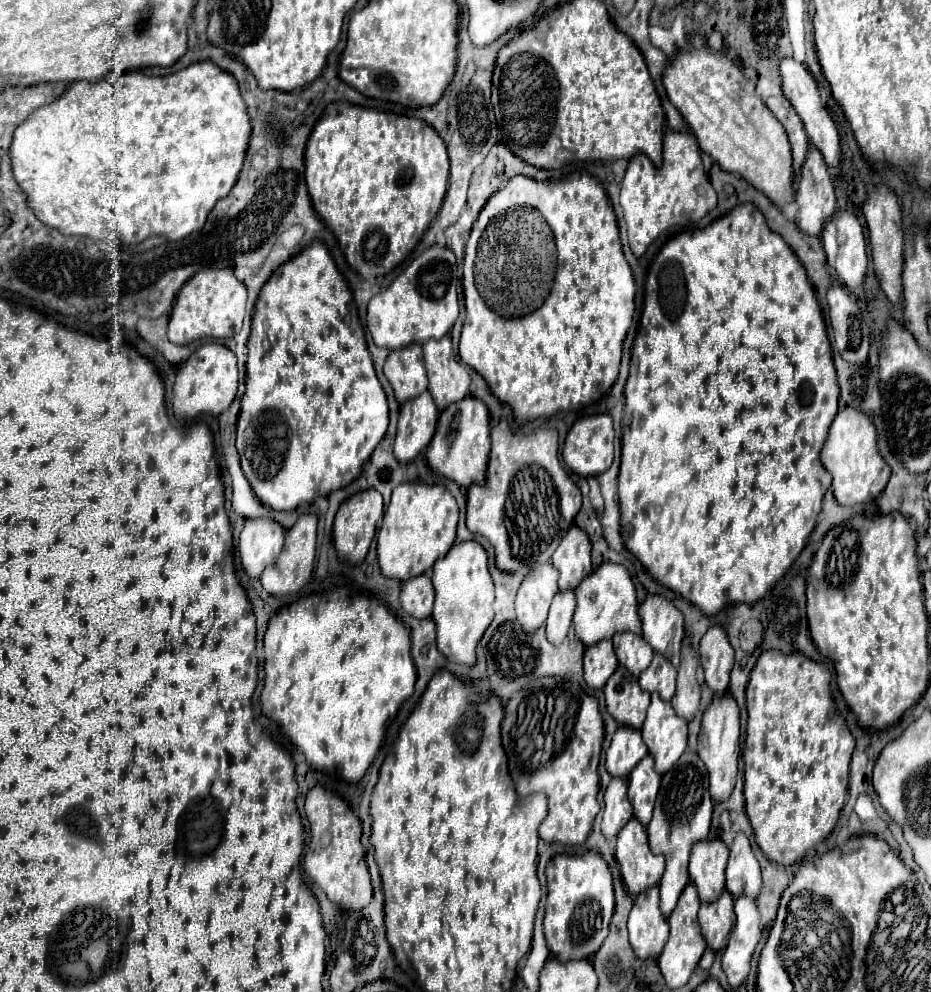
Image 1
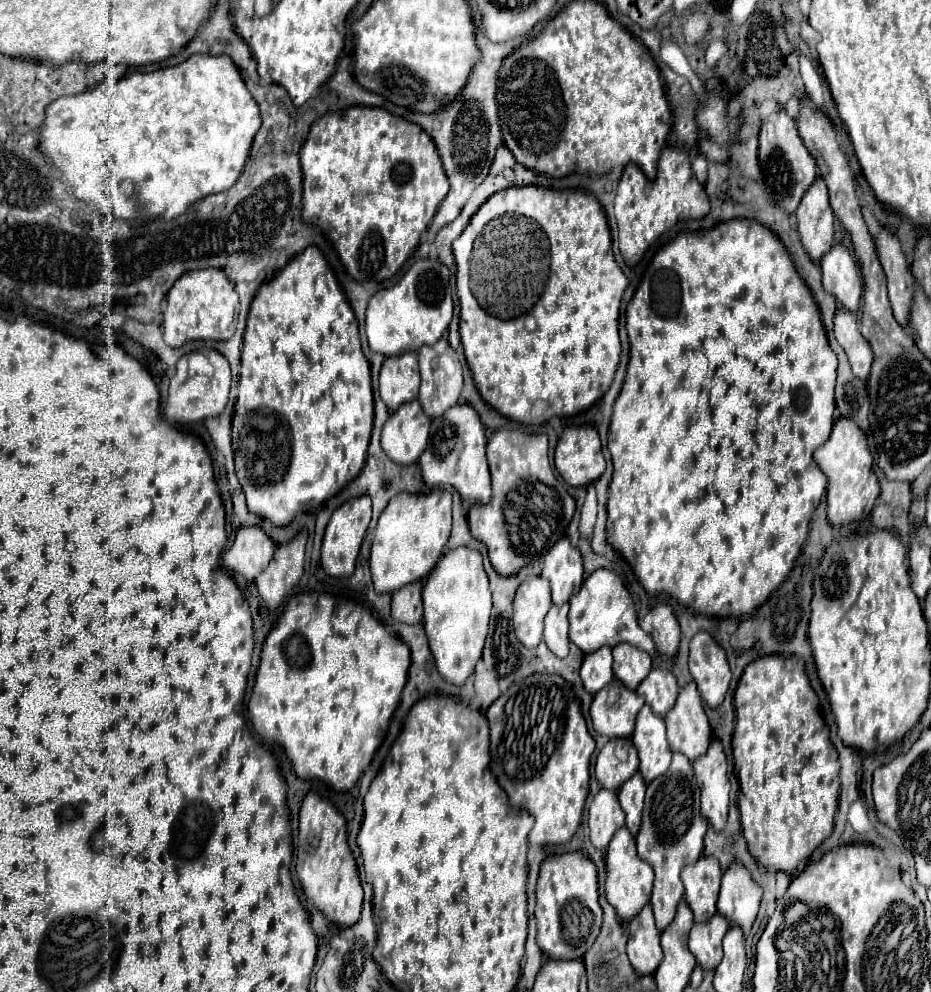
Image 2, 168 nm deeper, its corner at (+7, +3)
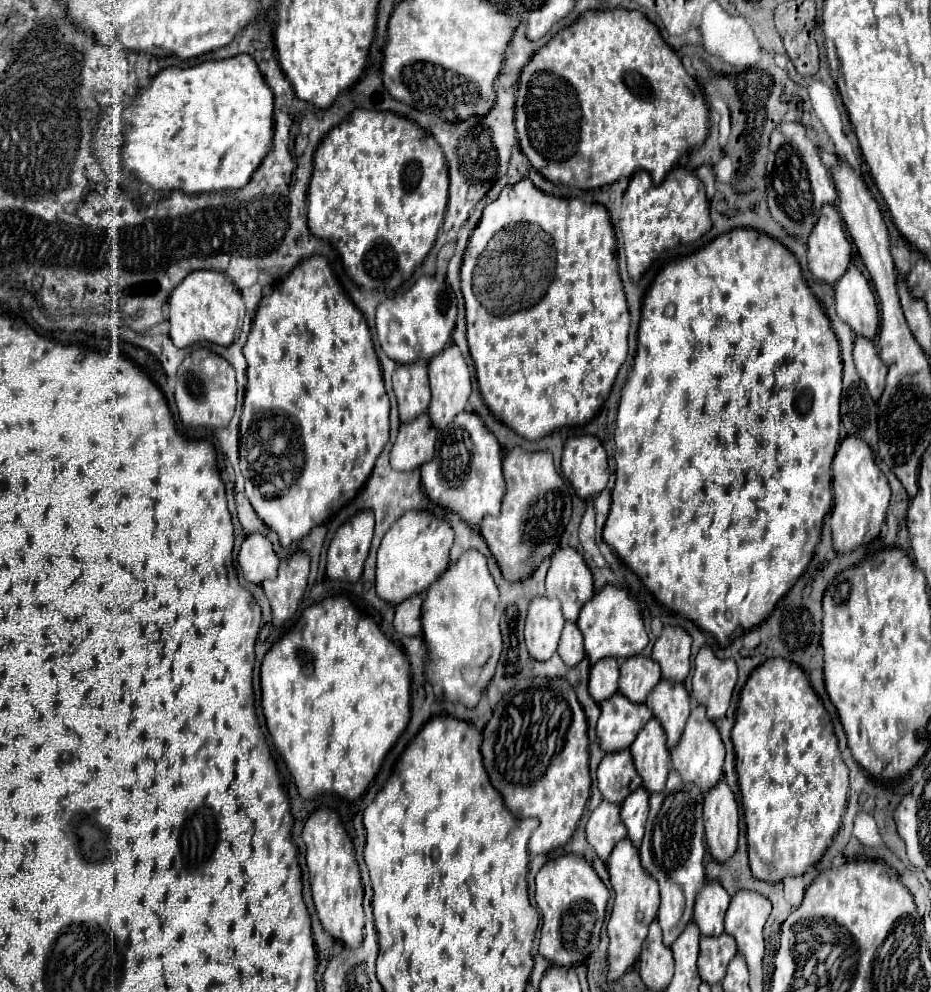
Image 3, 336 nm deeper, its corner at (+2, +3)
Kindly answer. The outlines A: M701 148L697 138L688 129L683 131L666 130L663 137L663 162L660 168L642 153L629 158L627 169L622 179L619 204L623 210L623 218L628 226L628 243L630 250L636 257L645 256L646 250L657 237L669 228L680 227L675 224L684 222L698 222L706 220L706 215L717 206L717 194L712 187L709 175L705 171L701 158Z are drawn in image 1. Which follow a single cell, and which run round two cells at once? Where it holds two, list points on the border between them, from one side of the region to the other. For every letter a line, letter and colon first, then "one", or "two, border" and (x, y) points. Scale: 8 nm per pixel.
A: one

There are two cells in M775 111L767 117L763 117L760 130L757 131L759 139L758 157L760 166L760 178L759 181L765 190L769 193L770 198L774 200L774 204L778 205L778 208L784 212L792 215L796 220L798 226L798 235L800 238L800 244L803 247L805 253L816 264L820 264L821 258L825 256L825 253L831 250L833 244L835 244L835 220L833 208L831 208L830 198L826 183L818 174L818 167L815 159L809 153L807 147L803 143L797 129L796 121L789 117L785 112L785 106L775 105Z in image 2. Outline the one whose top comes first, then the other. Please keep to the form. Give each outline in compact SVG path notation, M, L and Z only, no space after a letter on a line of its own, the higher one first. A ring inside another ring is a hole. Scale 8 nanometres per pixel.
M775 105L774 108L775 111L769 117L763 117L760 130L756 133L759 139L759 181L765 186L774 204L794 218L805 192L808 192L819 176L818 167L799 135L796 121L785 112L785 106Z
M817 176L815 184L801 200L794 217L798 226L800 244L805 253L816 264L835 244L835 220L826 183Z

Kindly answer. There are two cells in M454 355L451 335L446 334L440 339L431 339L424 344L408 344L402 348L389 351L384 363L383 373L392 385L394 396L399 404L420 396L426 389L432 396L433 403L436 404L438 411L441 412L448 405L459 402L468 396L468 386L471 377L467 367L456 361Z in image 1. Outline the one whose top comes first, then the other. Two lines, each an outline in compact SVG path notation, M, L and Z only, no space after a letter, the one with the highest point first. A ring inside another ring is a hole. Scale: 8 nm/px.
M451 335L431 339L421 345L426 367L428 391L441 412L448 405L468 396L471 377L467 367L456 361Z
M408 344L389 351L383 367L383 373L392 385L394 396L400 405L428 389L421 344Z

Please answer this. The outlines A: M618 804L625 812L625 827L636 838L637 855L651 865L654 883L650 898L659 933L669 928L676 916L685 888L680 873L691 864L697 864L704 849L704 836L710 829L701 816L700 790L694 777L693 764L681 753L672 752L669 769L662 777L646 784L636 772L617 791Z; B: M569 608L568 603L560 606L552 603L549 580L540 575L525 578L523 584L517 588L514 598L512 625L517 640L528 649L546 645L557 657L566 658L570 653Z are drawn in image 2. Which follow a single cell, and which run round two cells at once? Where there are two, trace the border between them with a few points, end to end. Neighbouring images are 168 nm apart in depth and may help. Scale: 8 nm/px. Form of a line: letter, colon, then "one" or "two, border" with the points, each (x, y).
A: two, border (647, 784), (643, 797), (641, 822), (635, 837)
B: two, border (553, 604), (544, 616), (543, 644)

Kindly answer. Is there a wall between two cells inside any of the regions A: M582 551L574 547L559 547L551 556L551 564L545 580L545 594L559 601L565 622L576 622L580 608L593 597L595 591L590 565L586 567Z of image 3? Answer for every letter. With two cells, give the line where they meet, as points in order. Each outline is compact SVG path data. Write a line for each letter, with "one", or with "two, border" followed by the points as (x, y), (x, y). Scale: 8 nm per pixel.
A: one

